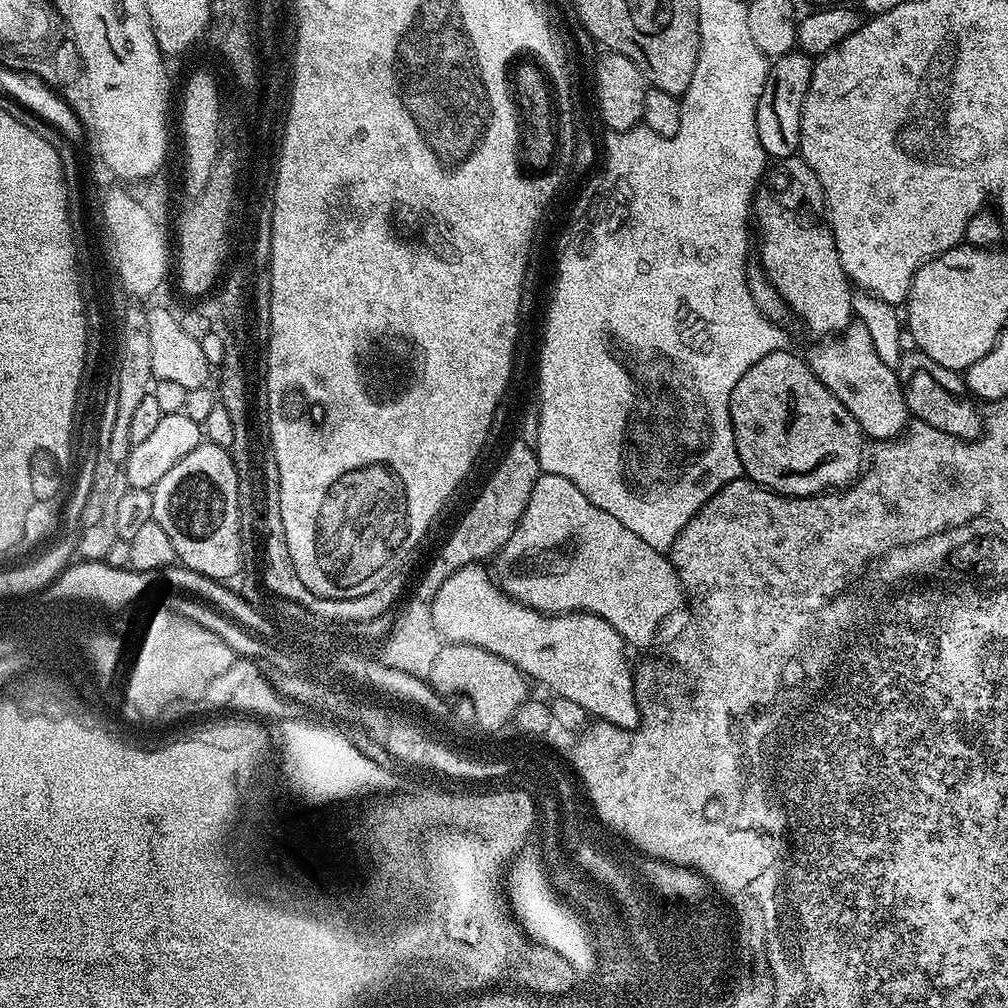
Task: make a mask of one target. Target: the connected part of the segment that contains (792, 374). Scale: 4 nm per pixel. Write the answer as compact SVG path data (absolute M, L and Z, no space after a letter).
M785 350L783 352L775 352L774 354L766 354L766 358L762 358L762 362L754 362L754 366L750 366L750 370L746 370L746 374L742 374L742 378L738 378L738 386L734 386L734 390L730 394L730 422L734 430L734 438L736 439L736 449L738 450L738 458L740 459L740 466L743 475L747 479L752 480L755 484L760 485L761 488L769 488L772 492L777 492L780 496L818 496L829 490L843 490L850 484L855 484L860 479L862 473L866 468L866 452L864 456L864 444L866 445L866 437L862 429L858 426L858 422L854 418L854 414L850 414L850 410L846 410L846 406L842 406L842 402L838 402L838 398L823 384L820 379L812 373L812 368L808 365L807 359L803 355L795 356L792 350Z

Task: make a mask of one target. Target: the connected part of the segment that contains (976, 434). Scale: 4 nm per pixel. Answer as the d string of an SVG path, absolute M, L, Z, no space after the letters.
M919 350L905 351L900 357L898 375L906 398L909 413L919 423L934 426L946 434L960 440L979 440L982 431L982 416L970 395L961 373L934 362L926 353Z

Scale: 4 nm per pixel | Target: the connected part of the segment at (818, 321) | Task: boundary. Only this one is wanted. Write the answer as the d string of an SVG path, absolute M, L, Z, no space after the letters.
M799 155L776 160L760 177L754 197L754 224L755 227L756 224L760 227L759 267L764 269L768 281L784 301L785 309L789 313L793 312L804 323L805 330L813 332L816 338L843 333L854 320L854 288L848 275L842 270L842 262L838 258L838 250L832 237L832 226L826 219L824 188L818 182L818 174L814 174L814 170L810 170L808 163Z

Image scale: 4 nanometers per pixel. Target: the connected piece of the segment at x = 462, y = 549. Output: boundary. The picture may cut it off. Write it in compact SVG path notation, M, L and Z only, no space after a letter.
M520 438L514 439L508 453L500 460L500 465L492 472L492 477L484 484L484 489L476 496L476 501L464 512L464 517L452 528L452 533L443 537L448 548L440 552L440 560L436 560L436 568L428 572L428 580L415 599L431 602L442 582L450 578L458 570L471 564L484 562L484 559L495 557L502 545L514 534L522 514L526 510L526 502L530 502L530 490L534 490L534 482L539 478L540 463L536 457L535 447L526 445Z

